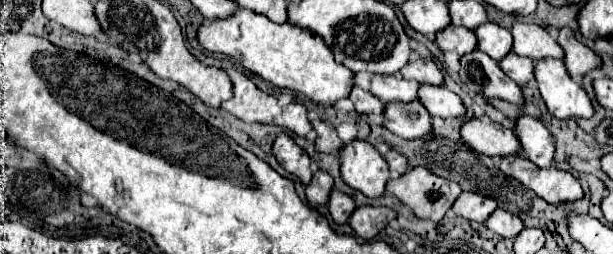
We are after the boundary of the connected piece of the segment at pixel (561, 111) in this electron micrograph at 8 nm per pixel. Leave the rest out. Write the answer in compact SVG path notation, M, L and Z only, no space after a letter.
M561 59L535 61L535 79L539 93L551 115L559 119L567 117L593 117L593 107L587 93L567 75Z

